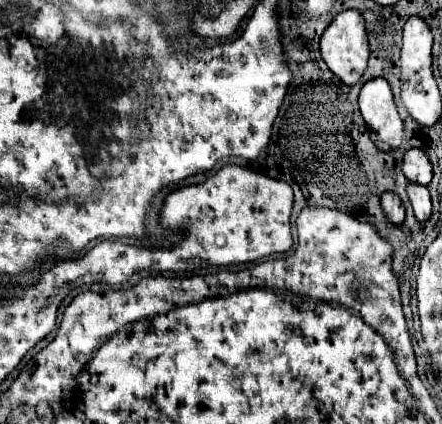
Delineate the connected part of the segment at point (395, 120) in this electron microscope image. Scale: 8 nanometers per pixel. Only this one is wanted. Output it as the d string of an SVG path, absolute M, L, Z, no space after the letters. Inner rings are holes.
M373 78L365 82L359 94L359 108L371 140L379 150L395 150L401 146L403 120L397 112L387 80Z

